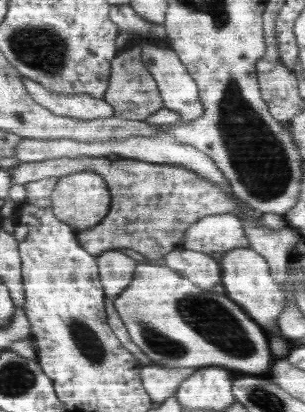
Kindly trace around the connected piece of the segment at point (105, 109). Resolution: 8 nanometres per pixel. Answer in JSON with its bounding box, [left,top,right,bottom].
[23,76,113,120]

